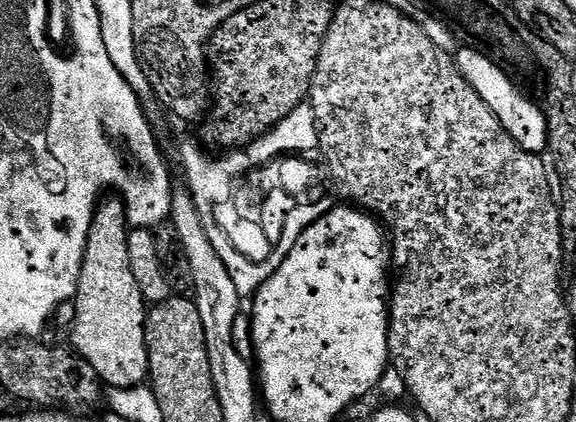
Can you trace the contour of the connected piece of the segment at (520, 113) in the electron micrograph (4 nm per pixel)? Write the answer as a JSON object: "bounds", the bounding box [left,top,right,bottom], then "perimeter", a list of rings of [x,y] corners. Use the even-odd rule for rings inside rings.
{"bounds":[455,46,549,152],"perimeter":[[[462,46],[460,50],[461,52],[456,52],[455,55],[459,73],[473,86],[475,93],[479,93],[479,97],[483,97],[483,101],[487,101],[491,113],[495,113],[495,117],[499,117],[506,133],[524,151],[544,152],[549,145],[549,130],[545,116],[537,113],[533,100],[527,95],[515,91],[512,82],[502,78],[502,70],[497,67],[496,63],[483,57],[483,53],[479,53],[474,47]]]}

